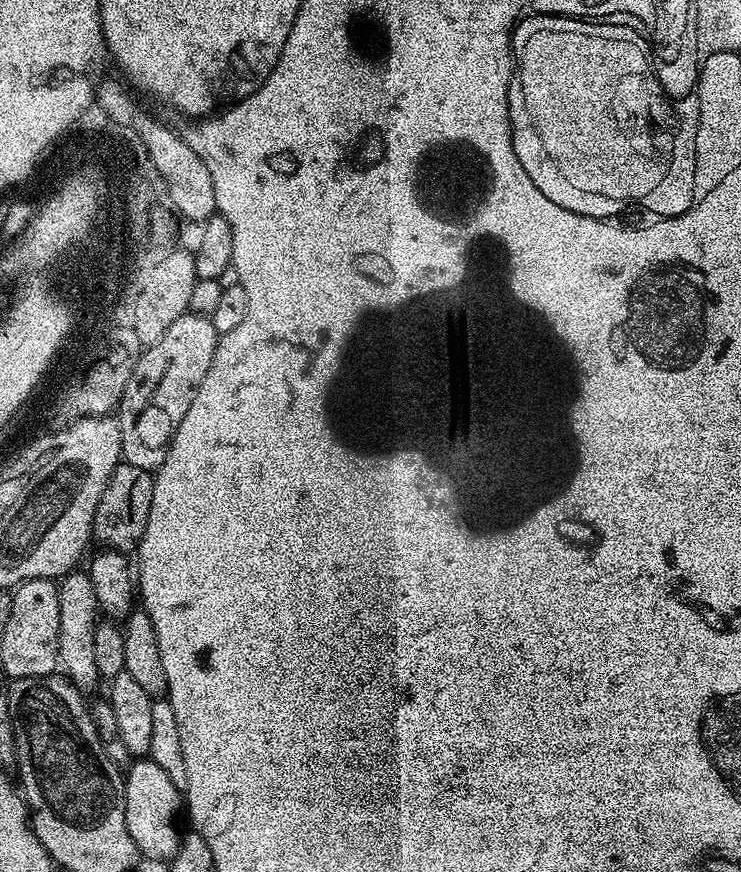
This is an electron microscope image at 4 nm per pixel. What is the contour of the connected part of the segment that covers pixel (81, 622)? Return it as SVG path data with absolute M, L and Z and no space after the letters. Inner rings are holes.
M73 570L58 580L58 654L59 667L77 688L87 690L101 683L98 666L94 662L94 630L101 615L94 594L94 582L87 571Z

